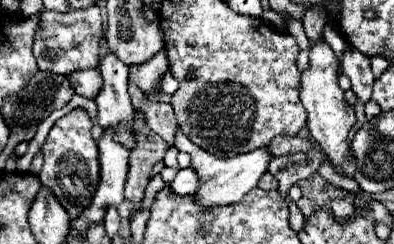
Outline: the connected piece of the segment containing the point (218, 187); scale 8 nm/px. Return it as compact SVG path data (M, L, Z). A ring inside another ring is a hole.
M177 130L177 134L175 134L175 148L179 148L181 152L189 152L193 158L191 168L195 168L201 178L201 186L195 192L195 196L197 196L197 202L203 206L215 206L215 204L221 206L221 204L239 202L249 190L253 190L257 186L259 178L267 172L269 162L273 158L269 148L257 148L253 152L233 156L233 158L215 158L215 156L209 156L203 148L197 148L181 130Z

